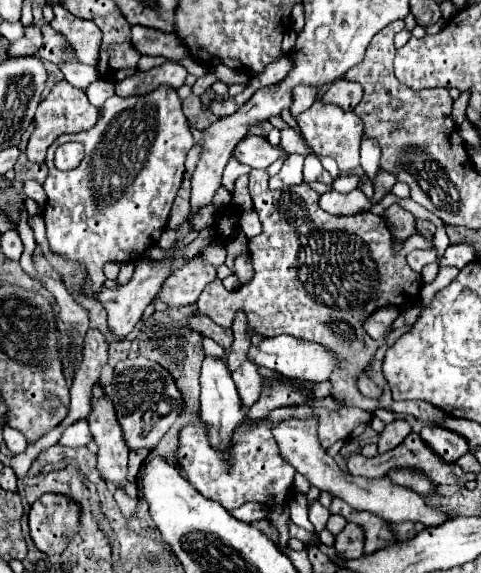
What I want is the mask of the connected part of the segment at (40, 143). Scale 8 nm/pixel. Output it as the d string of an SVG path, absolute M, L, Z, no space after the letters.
M66 80L62 82L56 82L52 92L46 96L44 102L40 102L38 110L36 110L36 116L34 116L34 122L36 122L36 128L30 136L30 142L28 142L28 150L26 150L26 156L30 162L44 162L46 158L46 150L48 146L60 136L60 134L70 134L70 132L82 132L82 130L90 130L98 120L98 108L92 106L84 94L84 90L78 90L74 86L70 86Z

